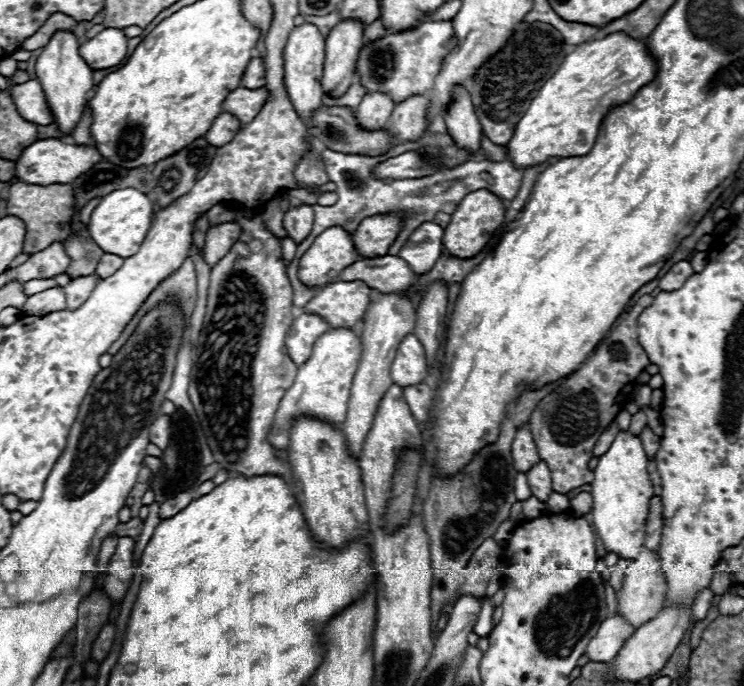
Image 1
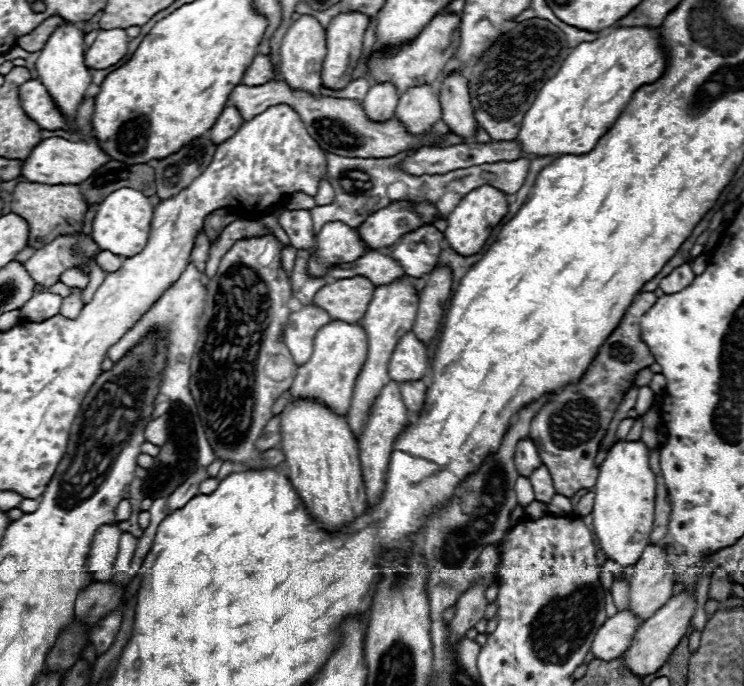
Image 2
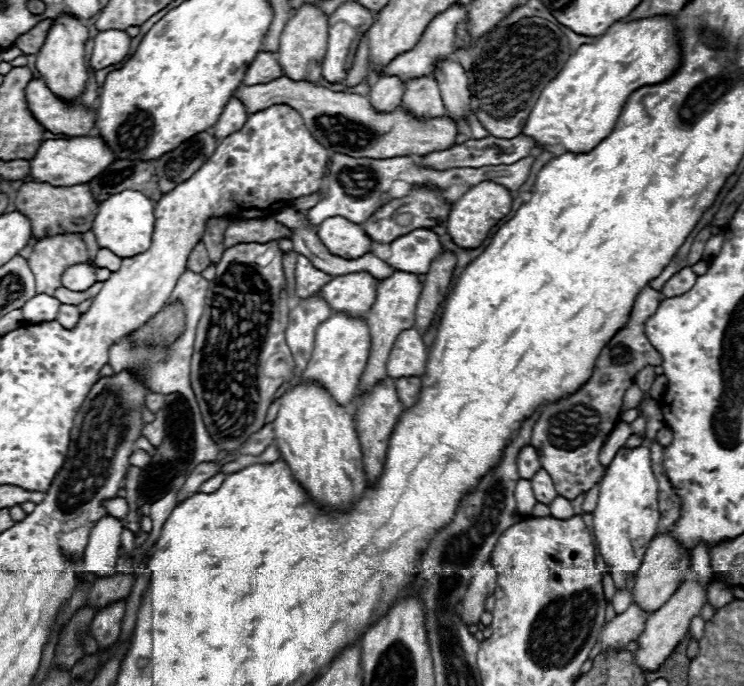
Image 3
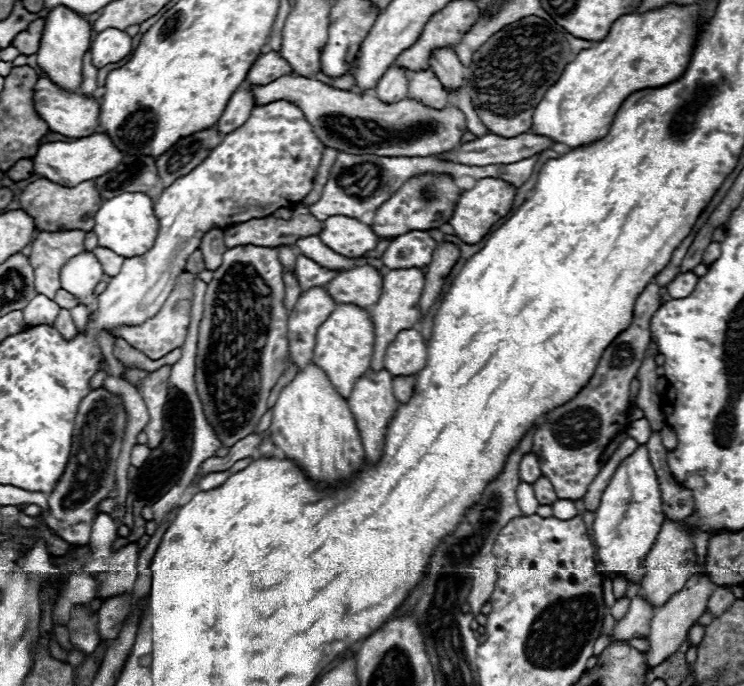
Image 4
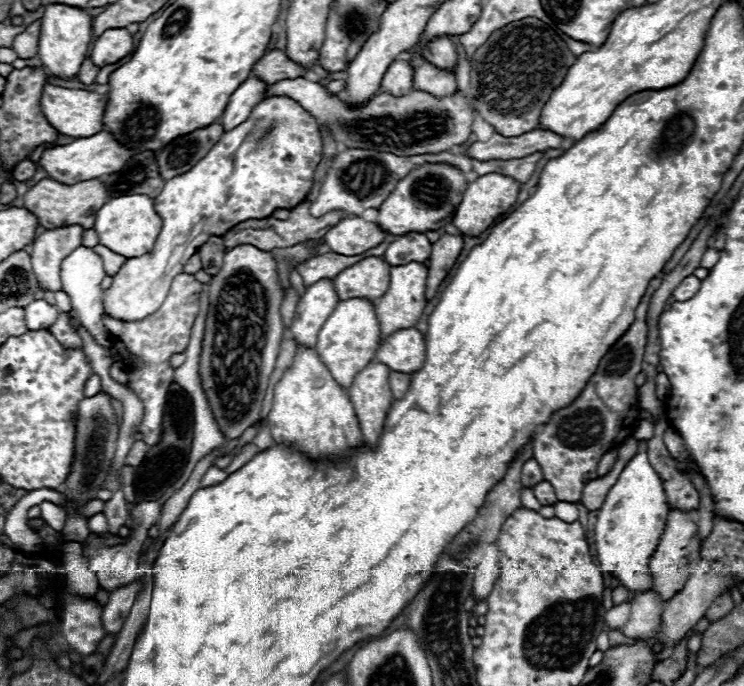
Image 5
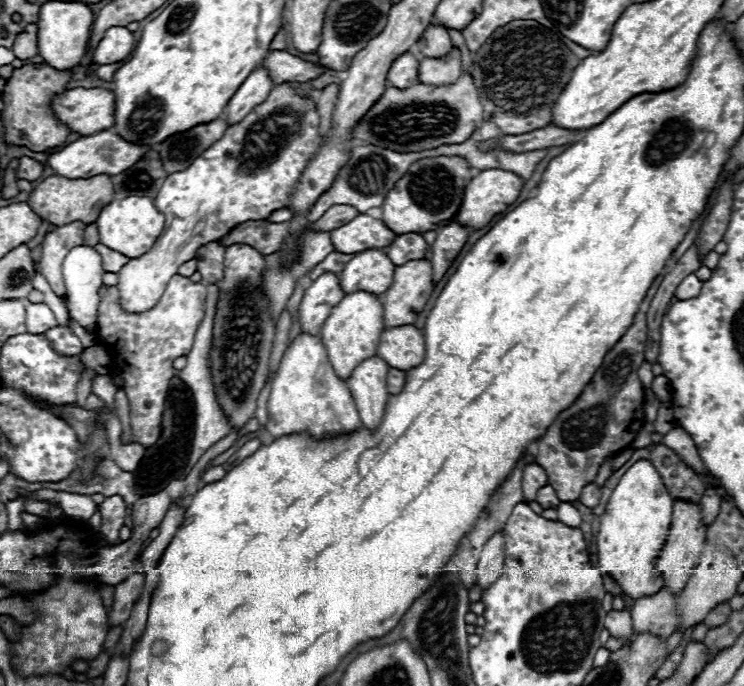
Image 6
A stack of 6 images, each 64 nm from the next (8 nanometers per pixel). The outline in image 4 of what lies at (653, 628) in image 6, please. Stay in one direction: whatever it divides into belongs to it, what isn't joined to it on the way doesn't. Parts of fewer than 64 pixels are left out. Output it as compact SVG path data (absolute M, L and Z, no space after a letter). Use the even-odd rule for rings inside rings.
M632 598L630 610L624 618L614 624L612 640L614 642L628 642L632 638L644 638L650 630L650 620L654 616L654 608L644 598Z

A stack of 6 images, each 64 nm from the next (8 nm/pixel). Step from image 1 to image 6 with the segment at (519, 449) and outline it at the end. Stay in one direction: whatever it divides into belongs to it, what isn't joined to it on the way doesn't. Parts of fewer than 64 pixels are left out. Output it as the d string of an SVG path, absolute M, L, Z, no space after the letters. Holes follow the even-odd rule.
M528 464L524 468L524 474L522 474L522 492L524 492L524 498L534 500L538 488L542 488L546 484L548 484L546 472L538 464Z

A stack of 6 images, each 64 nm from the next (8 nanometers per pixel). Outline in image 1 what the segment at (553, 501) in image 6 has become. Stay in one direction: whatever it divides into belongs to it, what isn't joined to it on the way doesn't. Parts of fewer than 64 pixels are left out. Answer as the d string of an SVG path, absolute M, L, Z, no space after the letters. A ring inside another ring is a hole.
M540 460L538 464L534 464L534 466L526 472L526 480L528 480L528 486L530 486L532 494L534 494L538 500L546 502L548 496L552 494L552 480L550 480L550 470L548 470L546 462Z

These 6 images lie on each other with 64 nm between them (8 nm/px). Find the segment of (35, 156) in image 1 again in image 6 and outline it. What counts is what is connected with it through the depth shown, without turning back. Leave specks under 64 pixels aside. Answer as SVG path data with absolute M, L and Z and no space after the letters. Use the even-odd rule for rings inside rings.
M104 130L104 132L90 134L90 136L80 136L76 142L64 146L62 150L50 152L46 166L50 166L56 176L64 176L64 178L92 178L98 174L114 176L114 174L120 174L122 170L130 168L146 150L148 148L144 148L144 146L122 140L112 130Z

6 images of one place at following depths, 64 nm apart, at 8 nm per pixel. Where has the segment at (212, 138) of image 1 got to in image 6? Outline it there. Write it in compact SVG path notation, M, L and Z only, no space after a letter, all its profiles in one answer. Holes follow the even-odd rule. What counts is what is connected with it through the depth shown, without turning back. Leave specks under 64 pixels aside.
M256 68L244 82L242 86L234 92L234 96L230 98L224 114L226 114L226 122L228 126L232 126L234 122L240 122L242 118L246 118L254 106L258 106L260 102L266 100L266 96L272 90L272 80L268 78L268 72L264 68Z

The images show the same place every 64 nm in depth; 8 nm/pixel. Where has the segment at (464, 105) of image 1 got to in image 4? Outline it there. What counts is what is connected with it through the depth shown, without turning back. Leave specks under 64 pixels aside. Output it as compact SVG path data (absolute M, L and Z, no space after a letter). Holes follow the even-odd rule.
M444 48L432 54L430 58L430 68L434 74L438 74L438 80L446 90L456 92L460 86L464 86L464 66L460 64L454 48Z

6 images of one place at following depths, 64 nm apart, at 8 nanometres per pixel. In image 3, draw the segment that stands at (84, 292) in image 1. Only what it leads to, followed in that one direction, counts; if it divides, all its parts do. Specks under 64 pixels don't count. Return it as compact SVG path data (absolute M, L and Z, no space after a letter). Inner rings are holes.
M62 304L60 312L58 312L58 322L62 326L66 326L66 328L74 328L76 322L78 322L78 316L80 316L78 306L74 306L74 304Z

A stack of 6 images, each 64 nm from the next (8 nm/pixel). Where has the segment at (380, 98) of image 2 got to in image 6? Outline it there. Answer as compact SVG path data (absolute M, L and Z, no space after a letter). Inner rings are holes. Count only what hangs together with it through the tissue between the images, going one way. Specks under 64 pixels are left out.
M410 52L398 56L392 62L386 80L388 80L388 86L400 88L400 90L404 90L406 86L412 86L418 80L418 60Z

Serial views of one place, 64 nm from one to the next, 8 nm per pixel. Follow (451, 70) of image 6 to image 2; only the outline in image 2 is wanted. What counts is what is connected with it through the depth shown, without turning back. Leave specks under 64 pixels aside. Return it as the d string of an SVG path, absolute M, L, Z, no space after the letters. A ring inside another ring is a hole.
M418 86L404 92L394 112L394 118L398 118L410 134L424 134L440 116L442 108L432 86Z

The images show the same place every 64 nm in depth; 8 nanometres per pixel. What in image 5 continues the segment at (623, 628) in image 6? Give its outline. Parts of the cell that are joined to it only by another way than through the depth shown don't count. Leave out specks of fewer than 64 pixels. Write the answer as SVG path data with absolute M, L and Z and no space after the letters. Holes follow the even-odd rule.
M622 602L606 612L606 624L612 628L620 628L626 624L628 616L630 616L630 602Z

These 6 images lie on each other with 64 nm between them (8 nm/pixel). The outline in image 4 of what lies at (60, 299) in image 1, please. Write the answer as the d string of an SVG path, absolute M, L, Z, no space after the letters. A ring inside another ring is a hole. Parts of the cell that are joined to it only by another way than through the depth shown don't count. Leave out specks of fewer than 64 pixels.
M38 294L28 302L28 306L22 312L28 326L38 326L38 324L52 324L58 316L58 310L60 306L54 300L46 298L44 294Z

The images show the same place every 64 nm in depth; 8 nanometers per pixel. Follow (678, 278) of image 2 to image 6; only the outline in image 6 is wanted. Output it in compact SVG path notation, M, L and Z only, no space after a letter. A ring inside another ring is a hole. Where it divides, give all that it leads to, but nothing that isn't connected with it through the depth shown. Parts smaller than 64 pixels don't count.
M690 274L690 276L686 276L686 278L680 282L680 286L676 288L674 296L676 296L678 300L688 300L688 298L698 296L698 294L700 294L700 288L702 288L702 282L700 282L694 274Z

